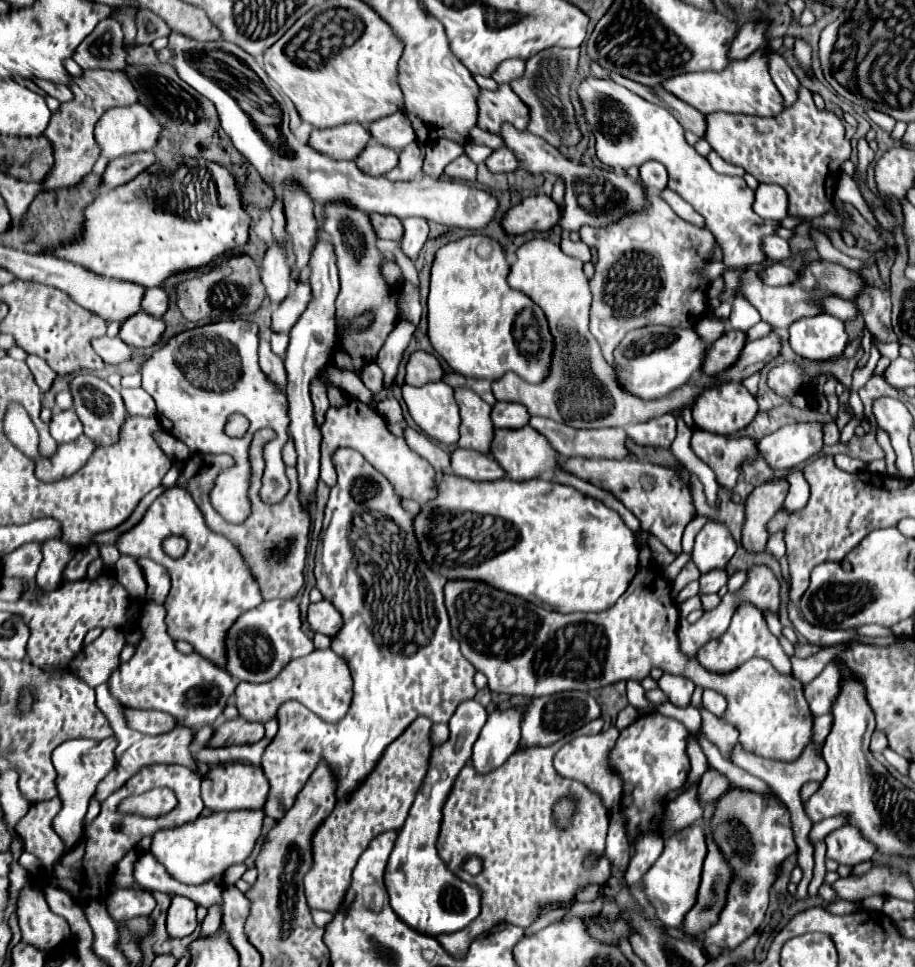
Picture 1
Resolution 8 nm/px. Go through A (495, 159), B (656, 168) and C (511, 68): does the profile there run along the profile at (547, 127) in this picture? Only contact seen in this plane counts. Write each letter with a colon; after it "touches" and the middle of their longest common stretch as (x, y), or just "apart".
A: apart
B: apart
C: touches (522, 73)

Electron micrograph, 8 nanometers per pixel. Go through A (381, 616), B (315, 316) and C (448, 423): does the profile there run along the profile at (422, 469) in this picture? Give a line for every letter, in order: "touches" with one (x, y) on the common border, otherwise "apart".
A: touches (368, 462)
B: touches (320, 449)
C: apart

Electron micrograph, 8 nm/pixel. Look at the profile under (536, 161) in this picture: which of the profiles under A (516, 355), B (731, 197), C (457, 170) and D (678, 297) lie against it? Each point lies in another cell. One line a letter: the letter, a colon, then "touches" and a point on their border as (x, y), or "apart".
A: apart
B: touches (611, 169)
C: apart
D: touches (622, 219)

